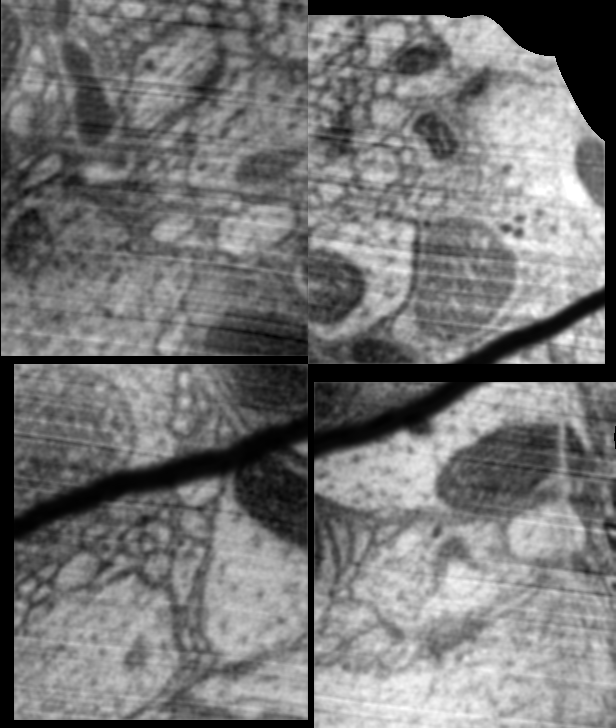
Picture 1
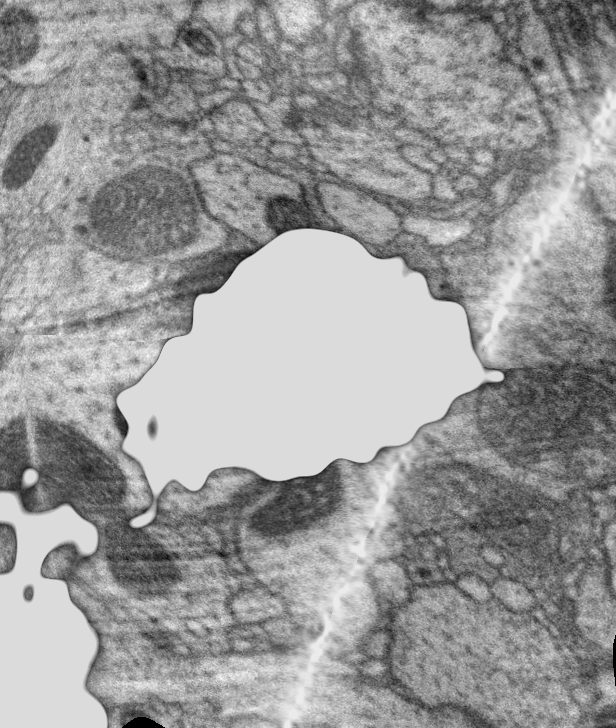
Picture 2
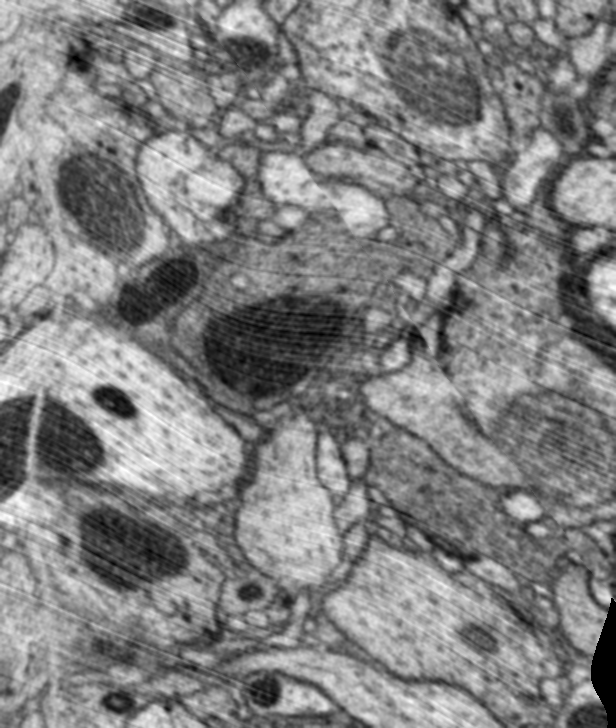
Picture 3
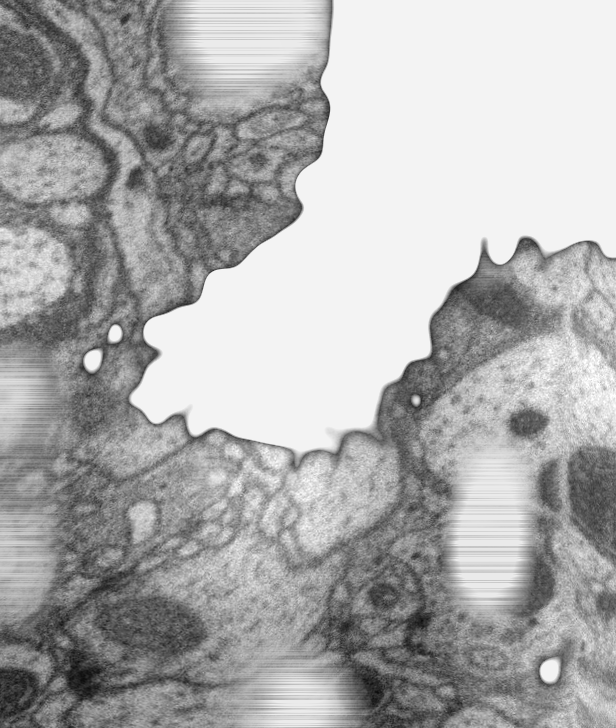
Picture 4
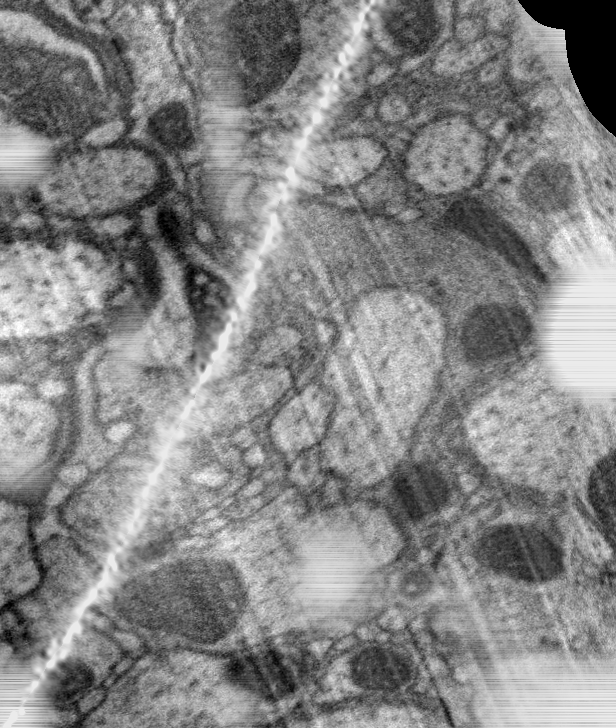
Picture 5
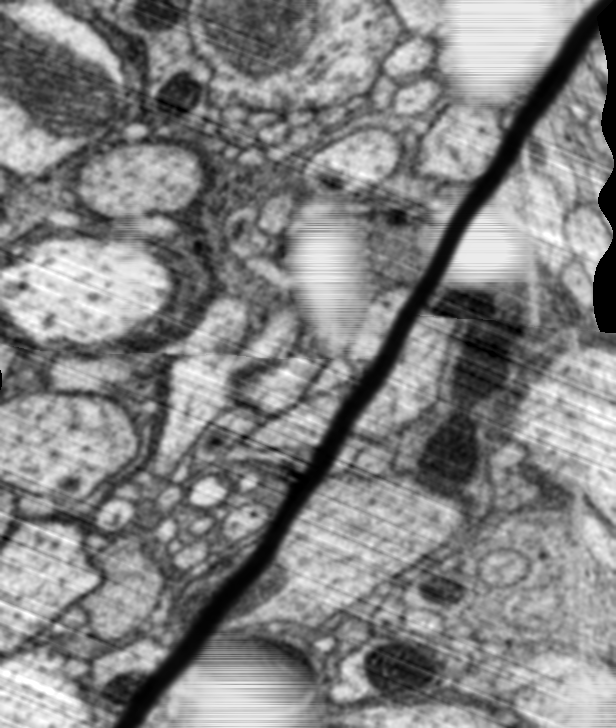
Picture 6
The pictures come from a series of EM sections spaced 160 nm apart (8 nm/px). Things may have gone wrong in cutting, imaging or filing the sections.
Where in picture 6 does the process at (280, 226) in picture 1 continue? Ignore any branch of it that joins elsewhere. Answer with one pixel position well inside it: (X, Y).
(363, 160)

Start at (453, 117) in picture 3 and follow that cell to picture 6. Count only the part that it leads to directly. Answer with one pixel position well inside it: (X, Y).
(287, 26)

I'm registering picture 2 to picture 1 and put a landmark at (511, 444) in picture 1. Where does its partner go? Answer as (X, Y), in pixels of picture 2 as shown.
(79, 439)

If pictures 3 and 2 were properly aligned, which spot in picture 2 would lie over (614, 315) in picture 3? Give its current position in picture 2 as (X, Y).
(615, 315)

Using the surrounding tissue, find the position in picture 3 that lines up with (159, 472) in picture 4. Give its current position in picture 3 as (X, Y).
(421, 461)

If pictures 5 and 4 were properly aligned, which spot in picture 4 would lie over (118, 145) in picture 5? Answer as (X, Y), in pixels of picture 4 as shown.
(111, 128)

